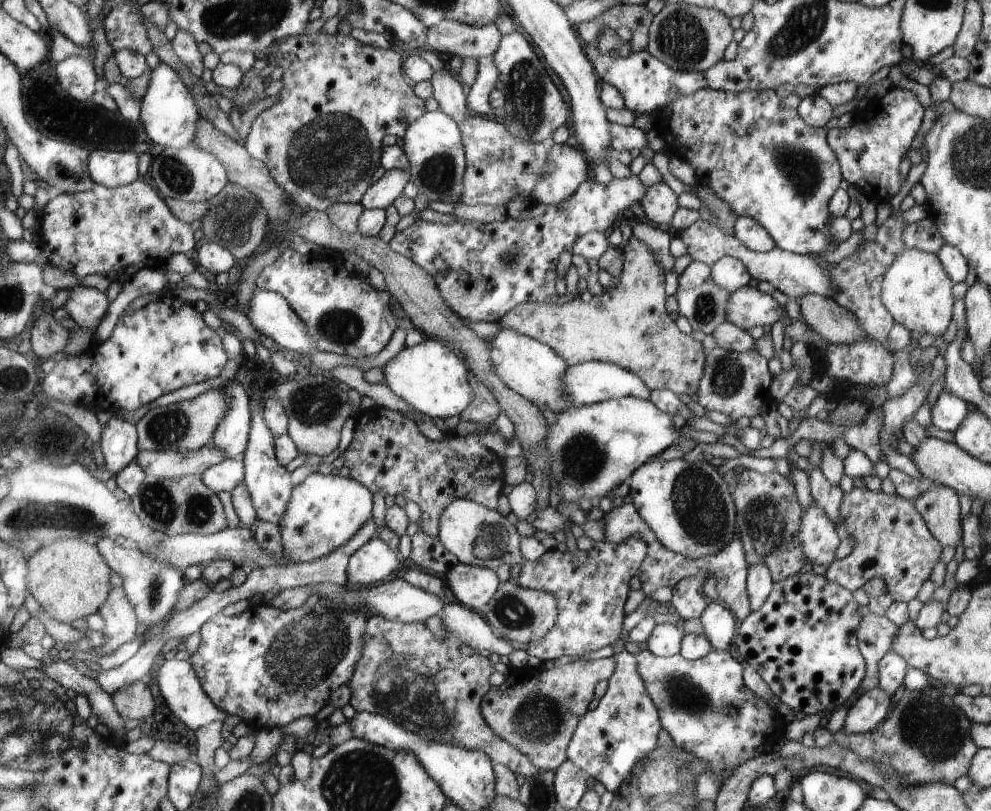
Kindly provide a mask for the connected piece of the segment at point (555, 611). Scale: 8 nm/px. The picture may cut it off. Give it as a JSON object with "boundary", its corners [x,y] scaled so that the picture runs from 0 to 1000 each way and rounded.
{"boundary":[[[519,713],[506,719],[496,737],[484,751],[497,774],[497,781],[513,788],[522,798],[529,798],[537,790],[549,789],[553,779],[561,772],[565,760],[565,745],[557,731],[529,725]]]}

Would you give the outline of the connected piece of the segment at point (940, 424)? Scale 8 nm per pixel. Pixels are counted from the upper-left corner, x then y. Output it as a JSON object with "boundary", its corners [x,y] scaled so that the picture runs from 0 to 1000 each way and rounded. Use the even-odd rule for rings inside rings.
{"boundary":[[[952,478],[945,498],[939,503],[940,524],[949,530],[963,533],[977,513],[977,501],[978,497],[974,493]]]}

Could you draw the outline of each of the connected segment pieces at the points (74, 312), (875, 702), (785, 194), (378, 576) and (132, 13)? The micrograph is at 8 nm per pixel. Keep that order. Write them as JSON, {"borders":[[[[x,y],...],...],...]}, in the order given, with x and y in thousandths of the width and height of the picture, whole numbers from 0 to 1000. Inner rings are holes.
{"borders":[[[[81,350],[69,354],[67,360],[69,370],[64,380],[73,395],[83,404],[96,406],[112,374],[107,363],[95,354],[84,354]]],[[[886,847],[867,859],[856,875],[851,899],[858,905],[870,905],[889,891],[898,875],[899,858]]],[[[708,110],[695,117],[686,117],[675,131],[671,131],[663,137],[661,159],[667,164],[673,163],[675,179],[680,189],[680,194],[690,195],[690,197],[698,203],[698,207],[701,207],[700,212],[702,213],[704,227],[710,231],[713,229],[714,233],[723,238],[725,244],[731,245],[746,268],[757,268],[766,274],[767,279],[770,279],[781,295],[783,305],[801,313],[824,313],[824,316],[827,311],[831,312],[836,306],[842,308],[845,305],[841,301],[836,289],[837,271],[840,270],[840,264],[837,261],[837,247],[846,232],[853,228],[849,217],[848,196],[837,178],[834,159],[817,154],[804,134],[790,132],[787,128],[787,121],[783,118],[782,111],[773,110],[771,112],[749,112],[744,115]]],[[[380,661],[364,673],[353,688],[350,695],[351,720],[356,724],[361,721],[375,721],[392,713],[400,705],[406,695],[406,682],[396,677],[388,667]]],[[[127,2],[107,14],[104,35],[115,64],[129,60],[148,69],[154,64],[152,49],[137,5]]]]}

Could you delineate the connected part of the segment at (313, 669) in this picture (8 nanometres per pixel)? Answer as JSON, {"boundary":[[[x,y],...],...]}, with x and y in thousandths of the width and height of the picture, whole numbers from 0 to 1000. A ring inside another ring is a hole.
{"boundary":[[[265,744],[253,745],[248,752],[235,761],[226,760],[223,755],[216,758],[212,764],[209,764],[202,774],[203,793],[200,801],[192,808],[190,816],[197,824],[199,834],[202,836],[203,843],[207,853],[211,857],[212,863],[215,863],[220,873],[227,875],[229,880],[238,880],[245,890],[250,893],[255,901],[260,899],[285,898],[296,888],[304,887],[305,884],[315,884],[322,875],[331,868],[333,856],[347,846],[353,837],[356,836],[357,827],[360,826],[360,819],[364,814],[365,803],[368,794],[368,779],[371,773],[371,757],[367,753],[356,753],[355,751],[332,751],[319,745],[318,748],[311,748],[309,744],[298,751],[286,753],[277,751]]]}

